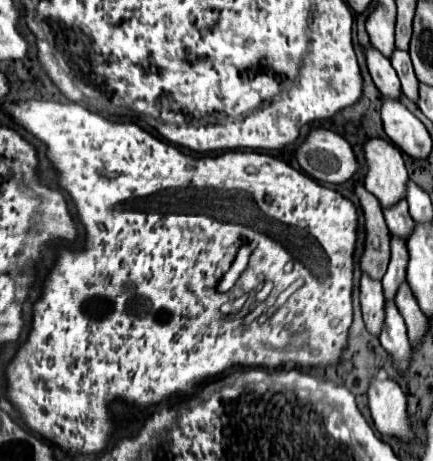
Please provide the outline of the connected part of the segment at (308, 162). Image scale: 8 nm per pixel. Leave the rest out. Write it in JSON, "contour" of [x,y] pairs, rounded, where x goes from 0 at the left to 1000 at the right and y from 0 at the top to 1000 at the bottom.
{"contour":[[[751,278],[709,286],[681,325],[681,347],[718,386],[755,399],[788,399],[829,364],[806,308]]]}

